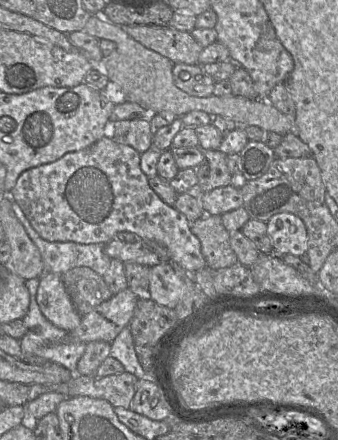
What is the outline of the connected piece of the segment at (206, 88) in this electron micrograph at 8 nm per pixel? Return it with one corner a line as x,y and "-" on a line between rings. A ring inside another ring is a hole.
174,64
174,84
189,95
209,97
213,94
215,81
200,64

